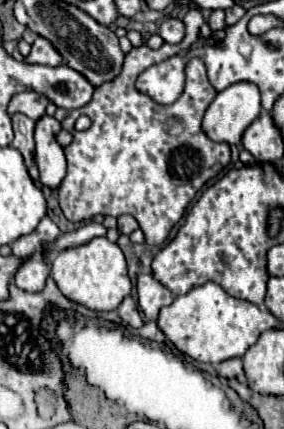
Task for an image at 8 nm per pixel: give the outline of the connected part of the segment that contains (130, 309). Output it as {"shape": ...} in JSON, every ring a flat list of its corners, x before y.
{"shape":[[127,296,127,298,121,302,121,306,117,308,117,312,119,312,121,320,127,322,129,326,133,326,133,328,143,326,143,318,141,318,141,314,139,314,139,310,137,310,137,304,135,304,135,300,133,300,131,296]]}

